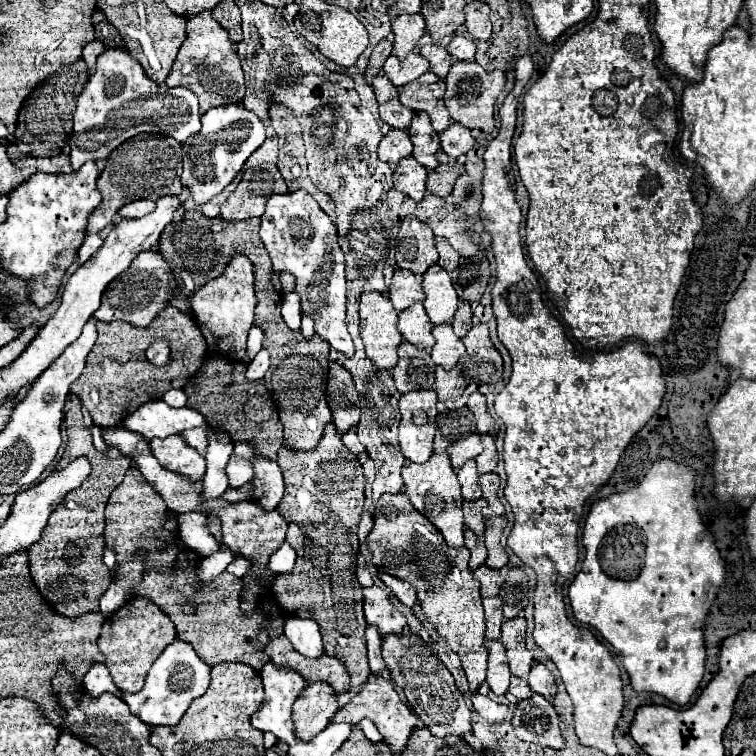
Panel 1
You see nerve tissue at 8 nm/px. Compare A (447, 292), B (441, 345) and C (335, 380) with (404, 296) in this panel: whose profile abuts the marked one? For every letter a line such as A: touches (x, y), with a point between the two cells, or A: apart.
A: touches (423, 289)
B: apart
C: apart

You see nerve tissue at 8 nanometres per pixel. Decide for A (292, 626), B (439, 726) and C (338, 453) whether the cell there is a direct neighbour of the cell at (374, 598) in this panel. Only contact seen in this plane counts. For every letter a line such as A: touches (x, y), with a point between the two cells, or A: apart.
A: apart
B: touches (394, 632)
C: touches (363, 607)

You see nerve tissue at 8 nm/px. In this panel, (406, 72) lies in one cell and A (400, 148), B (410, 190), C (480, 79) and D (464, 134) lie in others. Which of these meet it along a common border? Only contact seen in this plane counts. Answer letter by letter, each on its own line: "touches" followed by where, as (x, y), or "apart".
A: apart
B: apart
C: apart
D: apart

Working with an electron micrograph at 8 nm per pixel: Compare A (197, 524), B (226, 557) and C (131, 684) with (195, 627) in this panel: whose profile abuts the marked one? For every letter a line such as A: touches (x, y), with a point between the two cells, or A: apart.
A: touches (186, 544)
B: touches (201, 579)
C: touches (160, 609)

